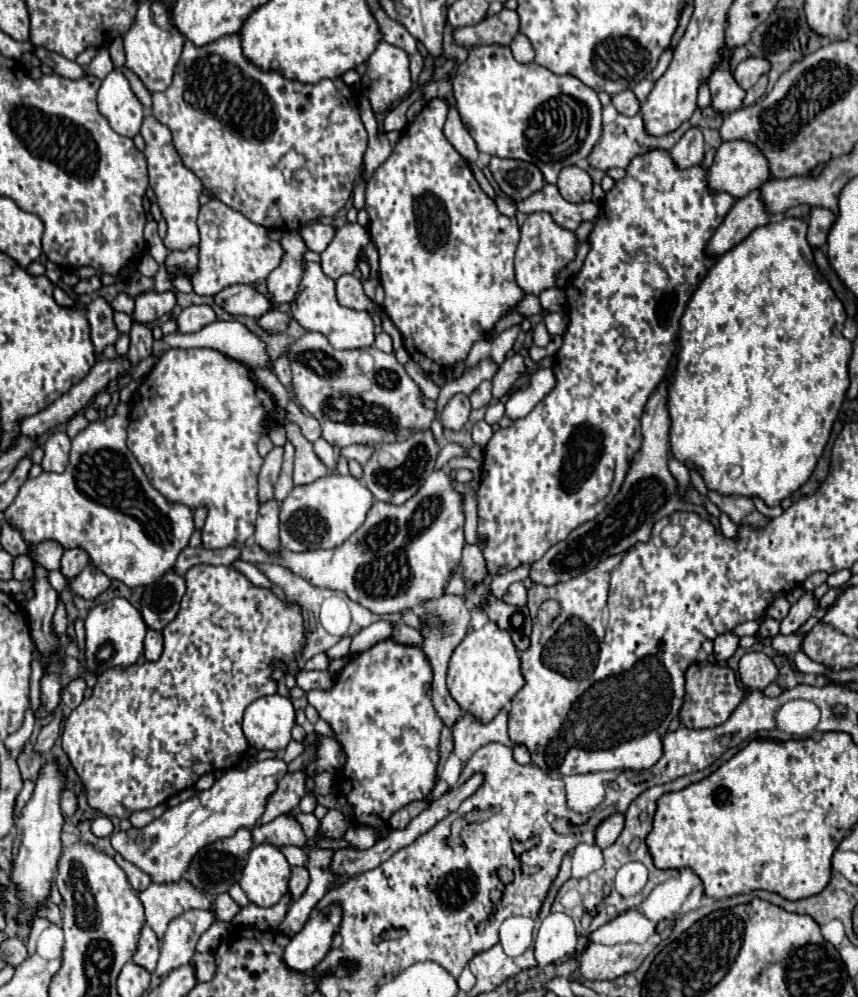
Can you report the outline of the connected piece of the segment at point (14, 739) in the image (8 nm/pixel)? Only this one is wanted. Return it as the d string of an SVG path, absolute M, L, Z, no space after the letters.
M28 710L28 712L26 712L26 718L24 718L22 728L20 728L20 730L16 730L14 734L10 734L10 736L4 740L4 746L10 750L10 756L12 756L12 758L18 758L18 754L20 754L20 750L22 750L24 742L30 738L32 728L34 728L34 720L36 720L36 718L34 718L32 710Z

